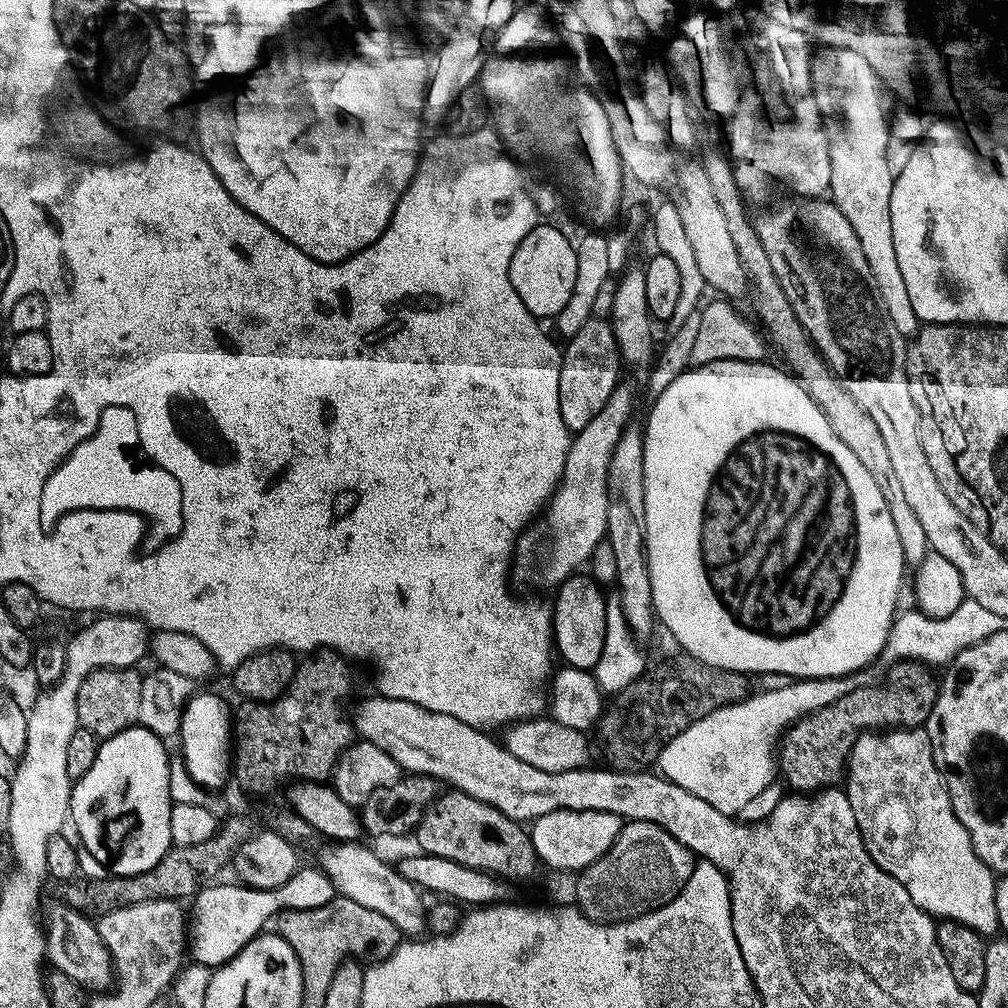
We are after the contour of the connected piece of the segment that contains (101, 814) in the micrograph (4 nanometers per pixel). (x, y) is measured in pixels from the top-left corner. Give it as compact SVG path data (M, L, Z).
M127 728L118 734L114 734L110 739L101 743L98 750L98 758L94 758L94 766L90 766L90 770L86 770L86 774L82 774L80 780L75 781L72 785L72 803L70 805L70 824L76 827L76 832L80 835L80 840L84 843L84 848L97 860L100 864L105 864L107 871L114 876L133 876L134 874L142 874L146 870L150 870L154 866L158 866L158 862L168 849L173 847L171 838L171 810L174 805L172 798L172 768L168 765L168 752L164 749L165 741L152 733L148 728Z

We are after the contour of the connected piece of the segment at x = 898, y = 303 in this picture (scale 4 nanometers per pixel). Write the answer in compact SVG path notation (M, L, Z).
M824 46L819 50L821 52L817 51L812 57L812 90L829 140L830 199L838 206L838 210L842 210L842 214L846 214L846 222L850 222L854 234L858 234L858 242L862 242L862 254L866 254L870 274L880 292L880 301L883 302L888 317L892 319L901 336L908 338L917 331L918 321L914 314L914 306L910 306L910 294L906 294L906 281L902 278L902 270L898 270L891 230L890 198L894 173L888 165L888 134L890 117L894 112L893 97L883 78L877 74L874 66L870 66L870 62L866 62L866 58L862 58L862 54L849 48Z

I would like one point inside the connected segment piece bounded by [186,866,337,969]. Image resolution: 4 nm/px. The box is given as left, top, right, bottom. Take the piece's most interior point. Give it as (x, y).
(225, 917)

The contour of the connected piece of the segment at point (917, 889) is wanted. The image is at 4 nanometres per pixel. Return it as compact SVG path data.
M918 727L861 733L848 756L847 774L846 791L850 806L854 806L854 818L858 818L858 830L872 861L886 870L886 874L902 882L906 894L910 894L910 898L914 898L917 906L929 916L965 924L985 938L995 937L1000 926L996 905L997 877L984 865L982 858L978 858L970 834L966 834L966 826L958 822L950 806L927 731Z

